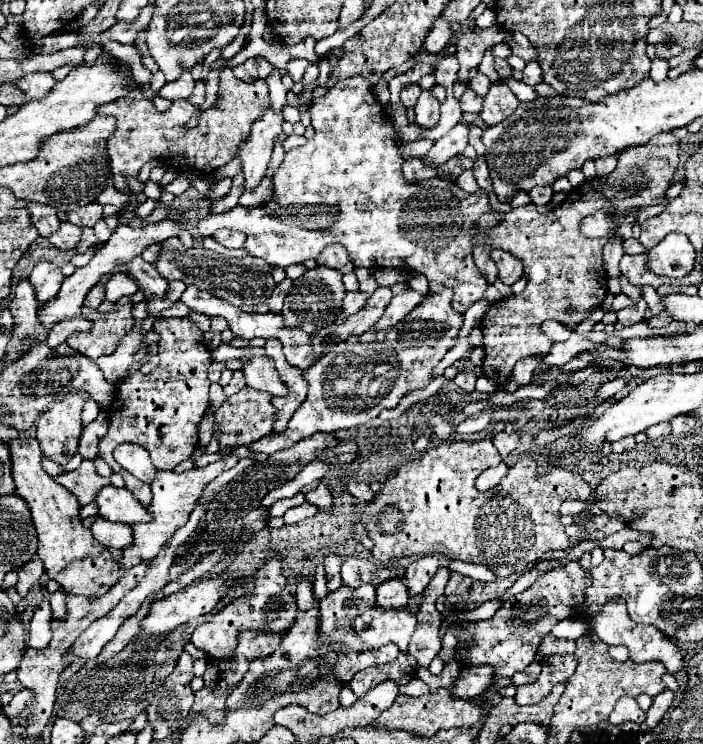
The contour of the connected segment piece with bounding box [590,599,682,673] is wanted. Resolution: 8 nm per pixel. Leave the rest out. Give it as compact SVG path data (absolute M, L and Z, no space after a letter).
M612 599L610 603L606 603L606 607L602 607L602 613L598 613L598 617L590 619L590 627L604 643L628 647L630 657L632 657L634 663L660 661L660 663L664 663L668 673L678 673L682 669L682 655L680 655L678 647L670 639L666 639L666 635L662 635L662 631L658 631L656 627L634 623L628 617L626 603L622 603L622 599Z

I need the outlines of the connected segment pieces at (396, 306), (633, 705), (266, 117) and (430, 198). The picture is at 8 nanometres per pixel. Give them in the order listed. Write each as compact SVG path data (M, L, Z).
M406 289L400 295L394 295L392 301L388 303L384 315L370 327L372 331L384 331L394 327L398 321L402 321L418 303L422 301L422 295L414 289Z
M622 697L616 703L614 711L610 713L610 723L620 725L620 723L626 723L626 721L634 721L634 723L640 725L640 723L644 723L644 717L646 717L646 713L638 707L634 697Z
M272 109L264 111L262 119L258 119L252 127L250 139L246 139L246 143L242 143L242 173L246 177L246 191L254 191L258 187L258 183L264 179L266 175L266 167L268 161L272 157L272 149L274 149L274 137L282 133L282 121L284 117L274 113Z
M360 75L356 77L348 77L348 79L342 79L338 81L324 97L318 97L312 101L310 105L310 117L312 117L312 127L314 127L314 137L308 139L306 145L302 147L296 147L292 151L286 153L284 157L284 163L278 167L278 171L274 173L274 195L268 203L264 205L258 205L258 207L240 207L236 205L234 209L226 211L226 213L214 213L214 215L206 215L200 219L198 223L198 237L212 237L214 231L222 229L222 227L228 227L228 229L236 229L240 233L246 235L246 241L244 243L260 243L260 247L252 247L252 257L264 257L272 267L288 267L288 265L296 265L296 263L306 263L310 259L316 259L320 255L320 251L326 247L326 245L332 245L332 243L340 243L348 249L352 261L356 267L368 267L368 269L378 269L378 267L402 267L402 269L412 269L420 275L424 275L430 283L430 291L432 293L440 293L442 289L450 287L454 291L454 300L452 306L455 311L460 314L466 313L466 309L470 305L474 305L476 301L480 301L484 297L484 291L488 287L486 279L482 279L482 275L478 275L478 267L474 265L474 259L472 259L472 243L470 243L470 231L474 227L474 223L478 221L478 217L482 213L490 213L490 203L488 203L488 193L486 191L476 191L474 195L458 189L452 181L444 181L444 179L426 179L422 183L406 183L404 175L402 175L402 155L400 155L400 145L398 145L398 135L394 133L392 129L392 121L386 117L382 105L376 101L374 97L374 91L372 91L372 83Z

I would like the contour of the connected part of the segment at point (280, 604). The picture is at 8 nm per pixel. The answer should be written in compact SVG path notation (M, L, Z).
M272 557L256 573L254 593L248 595L248 597L234 599L220 613L216 613L210 623L204 623L204 625L196 627L196 631L192 633L192 643L198 649L202 649L204 653L220 659L220 657L230 655L230 651L234 651L234 647L238 645L236 631L240 627L260 629L260 631L286 631L294 625L294 619L296 619L296 599L288 591L286 577L282 575L282 559Z

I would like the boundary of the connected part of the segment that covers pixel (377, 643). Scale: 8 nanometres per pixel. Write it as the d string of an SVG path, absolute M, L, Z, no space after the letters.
M376 607L360 613L354 621L352 621L352 631L364 641L366 649L380 649L382 645L388 645L388 643L396 643L398 649L402 653L408 653L408 641L412 637L416 629L416 615L410 615L408 609L402 609L402 611L378 611Z

